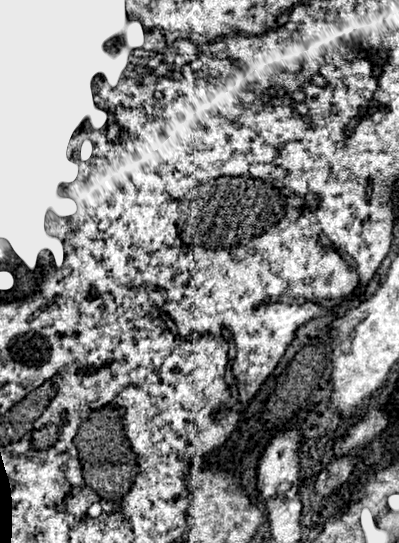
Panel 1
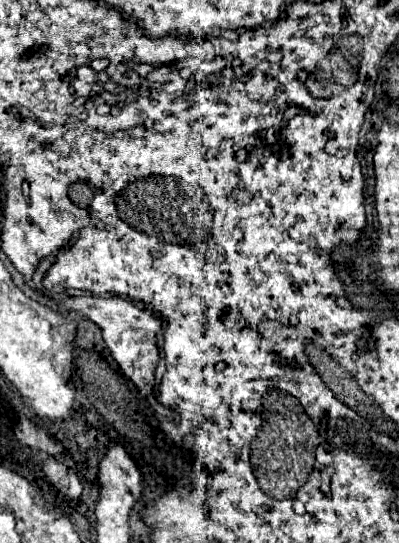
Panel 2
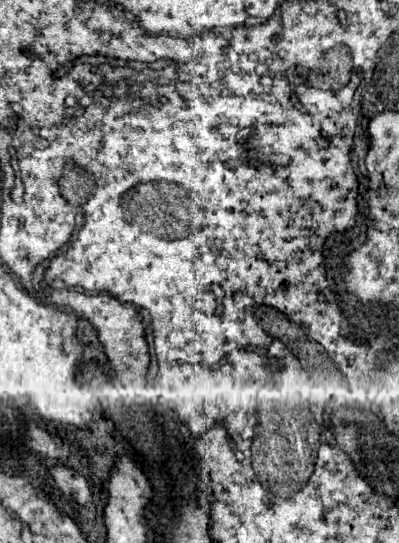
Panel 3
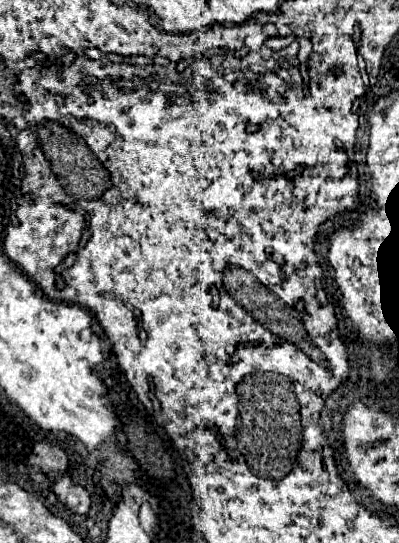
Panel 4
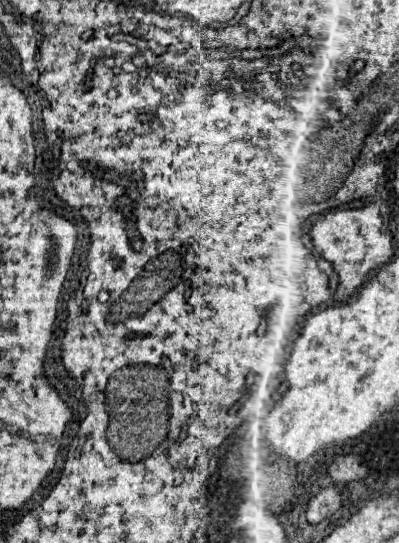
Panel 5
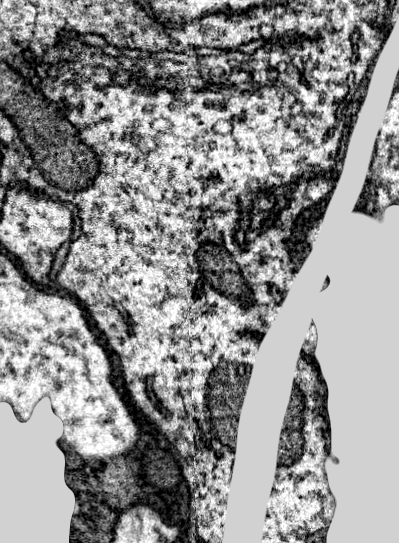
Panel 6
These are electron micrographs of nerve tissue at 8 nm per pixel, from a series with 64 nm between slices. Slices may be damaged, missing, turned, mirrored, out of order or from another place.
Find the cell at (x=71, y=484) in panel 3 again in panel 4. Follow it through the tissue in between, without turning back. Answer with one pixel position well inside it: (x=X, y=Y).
(x=74, y=497)

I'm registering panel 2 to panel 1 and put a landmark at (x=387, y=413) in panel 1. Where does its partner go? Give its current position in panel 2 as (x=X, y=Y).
(x=7, y=410)

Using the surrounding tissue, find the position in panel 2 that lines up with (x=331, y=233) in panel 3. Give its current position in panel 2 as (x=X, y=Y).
(x=336, y=233)

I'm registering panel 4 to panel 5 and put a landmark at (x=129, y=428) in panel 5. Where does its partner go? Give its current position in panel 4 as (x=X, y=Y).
(x=270, y=434)

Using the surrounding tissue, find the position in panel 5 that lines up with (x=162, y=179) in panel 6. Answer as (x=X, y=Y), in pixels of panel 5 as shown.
(x=221, y=178)

